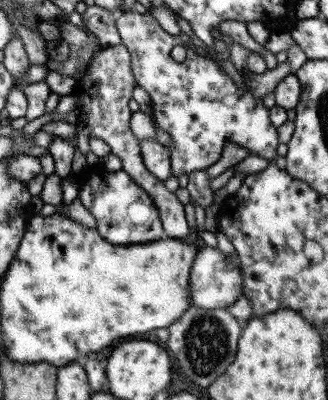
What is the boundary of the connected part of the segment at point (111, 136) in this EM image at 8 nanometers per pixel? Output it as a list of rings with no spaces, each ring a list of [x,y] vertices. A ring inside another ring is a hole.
[[[118,45],[101,48],[97,56],[88,64],[80,83],[74,84],[72,94],[79,97],[79,104],[75,109],[80,110],[80,122],[90,127],[88,139],[96,137],[109,147],[109,151],[118,156],[121,161],[121,170],[127,173],[153,201],[156,206],[162,229],[168,238],[181,239],[188,233],[189,227],[185,220],[183,205],[164,186],[164,181],[154,177],[145,167],[139,155],[138,140],[129,129],[130,110],[128,101],[132,95],[135,79],[131,73],[128,50]]]

